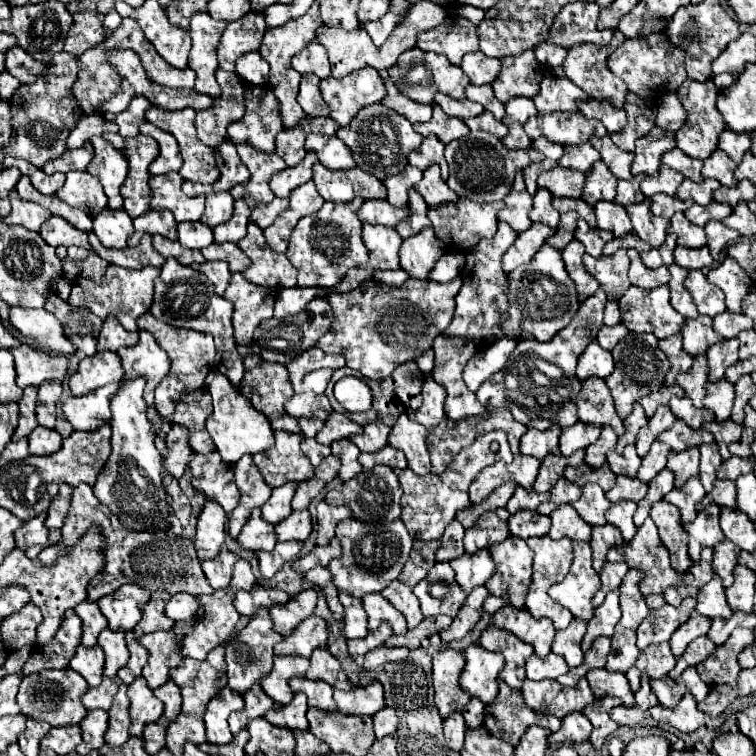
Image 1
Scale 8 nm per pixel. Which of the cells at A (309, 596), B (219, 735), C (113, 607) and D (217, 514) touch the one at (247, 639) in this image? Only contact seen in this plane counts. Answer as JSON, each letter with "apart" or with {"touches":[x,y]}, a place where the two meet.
{"A":{"touches":[273,624]},"B":{"touches":[233,690]},"C":"apart","D":"apart"}

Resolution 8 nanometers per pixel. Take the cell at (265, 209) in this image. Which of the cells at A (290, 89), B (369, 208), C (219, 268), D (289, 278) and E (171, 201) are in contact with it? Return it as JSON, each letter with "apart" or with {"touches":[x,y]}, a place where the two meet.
{"A":"apart","B":"apart","C":"apart","D":{"touches":[256,224]},"E":"apart"}

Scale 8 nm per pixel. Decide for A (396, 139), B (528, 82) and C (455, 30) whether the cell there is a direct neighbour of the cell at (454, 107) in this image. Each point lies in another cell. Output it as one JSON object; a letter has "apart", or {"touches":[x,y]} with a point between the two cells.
{"A":"apart","B":"apart","C":"apart"}

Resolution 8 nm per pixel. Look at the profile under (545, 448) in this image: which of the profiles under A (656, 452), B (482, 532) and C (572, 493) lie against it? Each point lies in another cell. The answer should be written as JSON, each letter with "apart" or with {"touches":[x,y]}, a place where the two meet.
{"A":"apart","B":"apart","C":"apart"}

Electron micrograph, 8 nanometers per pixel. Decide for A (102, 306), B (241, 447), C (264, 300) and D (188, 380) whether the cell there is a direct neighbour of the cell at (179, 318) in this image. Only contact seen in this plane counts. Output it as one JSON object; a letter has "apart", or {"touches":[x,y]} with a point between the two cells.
{"A":{"touches":[153,289]},"B":{"touches":[227,378]},"C":{"touches":[231,318]},"D":{"touches":[192,330]}}

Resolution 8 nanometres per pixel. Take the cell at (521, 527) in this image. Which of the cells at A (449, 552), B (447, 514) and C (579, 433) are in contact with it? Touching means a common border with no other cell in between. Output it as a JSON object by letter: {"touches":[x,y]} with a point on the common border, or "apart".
{"A":"apart","B":"apart","C":"apart"}

